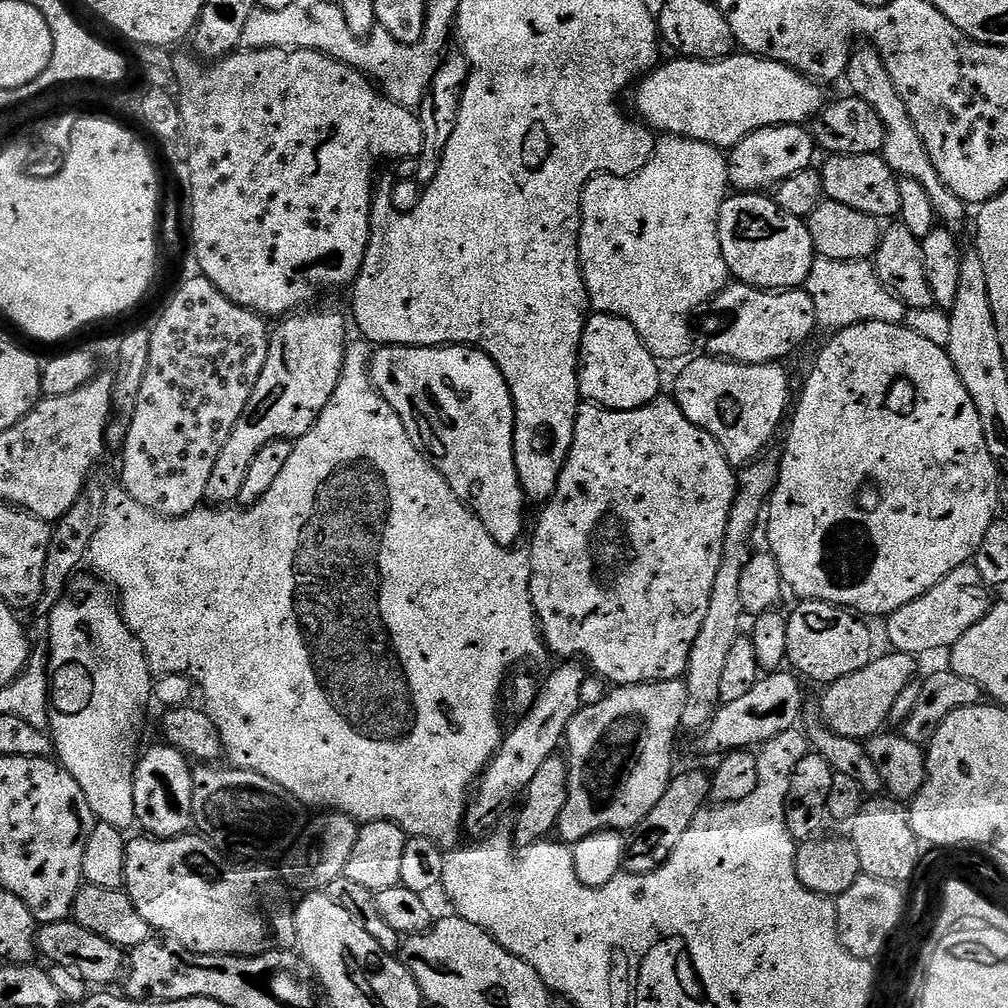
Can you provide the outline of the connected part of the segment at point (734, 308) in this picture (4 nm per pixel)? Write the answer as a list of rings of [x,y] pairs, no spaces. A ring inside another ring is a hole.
[[[739,282],[729,283],[727,288],[722,289],[715,298],[712,299],[710,305],[712,313],[708,316],[708,328],[712,331],[712,337],[708,340],[707,351],[717,358],[726,360],[737,360],[739,364],[771,364],[773,362],[787,361],[787,356],[791,354],[795,348],[800,348],[812,336],[812,331],[817,331],[816,315],[814,314],[814,302],[810,298],[810,294],[806,290],[789,290],[787,292],[768,292],[764,288],[752,288],[748,284]]]

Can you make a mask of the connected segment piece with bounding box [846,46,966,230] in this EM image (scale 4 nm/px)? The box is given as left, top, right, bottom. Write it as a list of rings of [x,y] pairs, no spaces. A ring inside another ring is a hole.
[[[860,46],[855,49],[848,63],[846,85],[855,99],[866,102],[882,118],[882,126],[886,130],[883,158],[892,167],[892,171],[900,178],[914,178],[914,182],[922,182],[926,194],[930,194],[932,205],[939,223],[949,230],[959,229],[964,220],[966,205],[954,195],[938,178],[938,170],[930,162],[930,154],[926,154],[926,146],[910,118],[910,110],[906,110],[906,102],[902,102],[902,94],[898,94],[898,86],[894,86],[894,78],[890,78],[890,70],[886,70],[886,62],[871,46]]]

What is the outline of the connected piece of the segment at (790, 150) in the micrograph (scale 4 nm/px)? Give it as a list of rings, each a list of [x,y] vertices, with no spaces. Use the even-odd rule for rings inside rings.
[[[779,124],[773,128],[763,128],[742,138],[742,142],[731,149],[728,156],[729,185],[740,192],[760,192],[779,186],[783,180],[789,180],[794,174],[813,167],[812,155],[815,152],[818,152],[818,145],[807,127]]]

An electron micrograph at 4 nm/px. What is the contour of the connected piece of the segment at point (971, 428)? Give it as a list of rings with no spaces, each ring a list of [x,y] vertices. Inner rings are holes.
[[[886,322],[855,324],[839,329],[833,336],[836,337],[817,354],[804,389],[801,392],[799,389],[787,425],[788,437],[784,440],[784,452],[780,456],[780,477],[772,492],[772,499],[766,505],[767,547],[778,562],[785,585],[791,591],[793,588],[800,598],[839,604],[841,608],[865,617],[886,618],[894,610],[906,606],[906,602],[914,602],[914,598],[938,586],[946,574],[958,570],[975,557],[978,546],[982,546],[982,538],[986,538],[986,530],[990,530],[998,518],[999,512],[996,511],[1000,508],[1002,472],[990,450],[986,450],[986,434],[982,434],[982,418],[978,418],[974,398],[970,398],[970,390],[962,386],[962,378],[958,378],[958,370],[954,370],[954,362],[950,362],[943,347],[922,338],[904,324]]]

